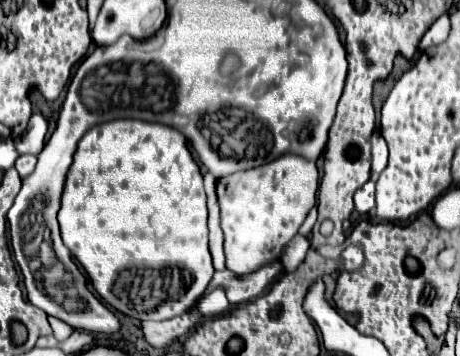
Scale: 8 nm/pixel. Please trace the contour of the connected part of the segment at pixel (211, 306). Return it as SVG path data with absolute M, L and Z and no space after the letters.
M213 290L209 292L207 296L203 296L199 300L199 312L205 316L205 318L211 318L211 316L219 316L223 312L227 312L229 308L229 302L225 298L225 292L223 290Z

